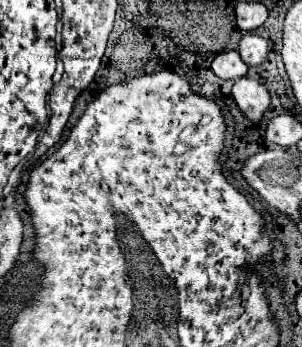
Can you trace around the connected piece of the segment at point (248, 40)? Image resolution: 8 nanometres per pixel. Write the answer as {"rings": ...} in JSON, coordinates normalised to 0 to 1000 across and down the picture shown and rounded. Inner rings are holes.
{"rings":[[[811,98],[791,127],[791,156],[811,184],[858,190],[884,167],[884,115],[851,98]]]}

